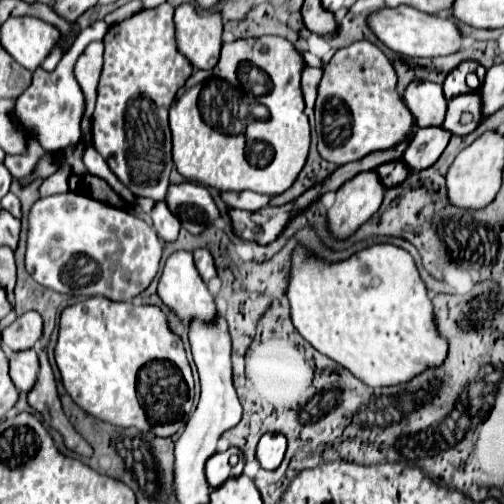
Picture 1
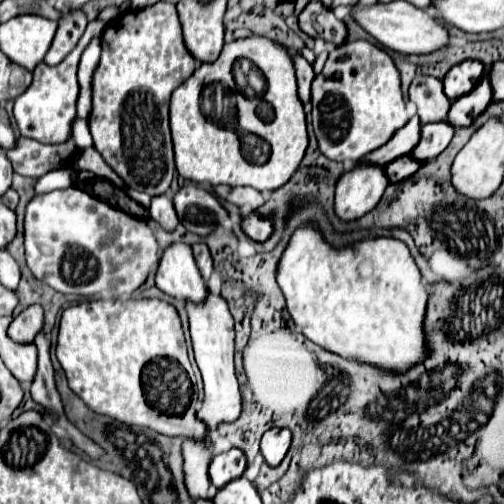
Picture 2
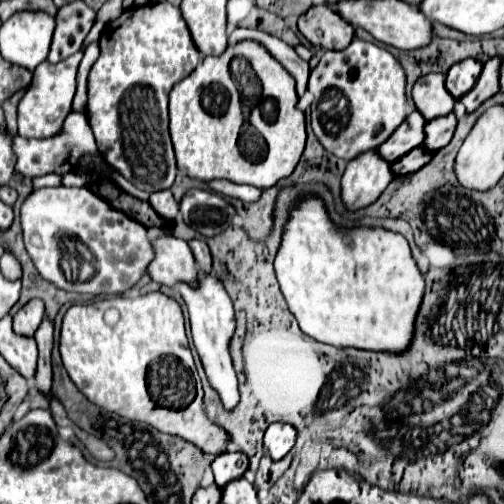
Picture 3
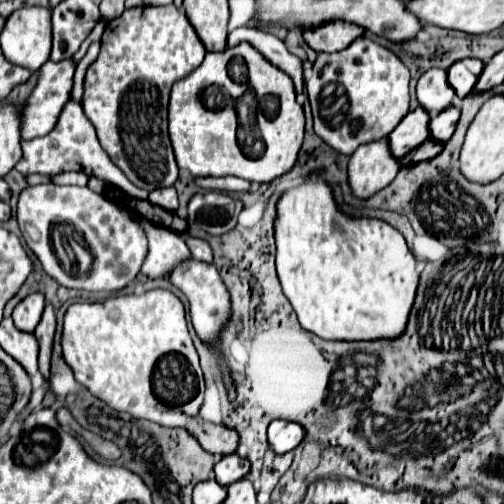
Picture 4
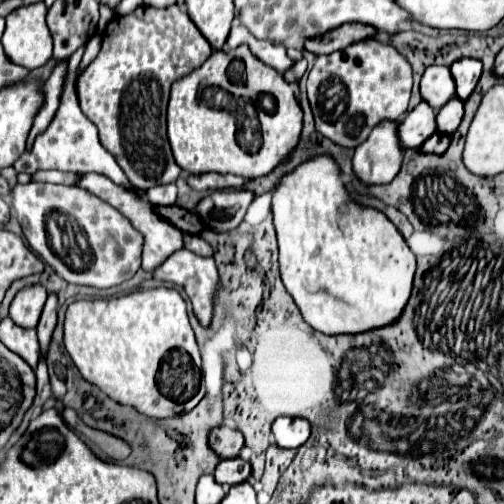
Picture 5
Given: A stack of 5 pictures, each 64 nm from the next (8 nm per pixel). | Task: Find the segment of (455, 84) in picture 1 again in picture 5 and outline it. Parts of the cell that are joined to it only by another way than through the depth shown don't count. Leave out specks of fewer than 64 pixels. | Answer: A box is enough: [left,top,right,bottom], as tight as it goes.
[450,58,482,100]

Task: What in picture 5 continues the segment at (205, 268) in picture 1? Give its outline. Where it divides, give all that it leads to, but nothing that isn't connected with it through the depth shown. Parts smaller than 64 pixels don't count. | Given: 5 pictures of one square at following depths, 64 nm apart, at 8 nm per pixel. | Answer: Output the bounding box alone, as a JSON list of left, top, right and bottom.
[184,234,212,256]

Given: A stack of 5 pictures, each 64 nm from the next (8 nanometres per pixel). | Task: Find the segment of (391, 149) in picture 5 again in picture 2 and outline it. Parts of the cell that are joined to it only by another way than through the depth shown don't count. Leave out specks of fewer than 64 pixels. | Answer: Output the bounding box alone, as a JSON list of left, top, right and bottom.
[336,164,388,222]

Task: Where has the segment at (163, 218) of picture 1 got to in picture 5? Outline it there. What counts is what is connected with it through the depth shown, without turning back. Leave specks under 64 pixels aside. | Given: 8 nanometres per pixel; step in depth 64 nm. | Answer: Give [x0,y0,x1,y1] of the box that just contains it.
[148,184,176,206]

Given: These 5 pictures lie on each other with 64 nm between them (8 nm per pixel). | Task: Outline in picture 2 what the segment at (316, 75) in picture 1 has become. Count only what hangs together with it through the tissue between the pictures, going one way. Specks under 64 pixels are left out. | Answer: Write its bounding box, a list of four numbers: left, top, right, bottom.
[290,50,316,104]

